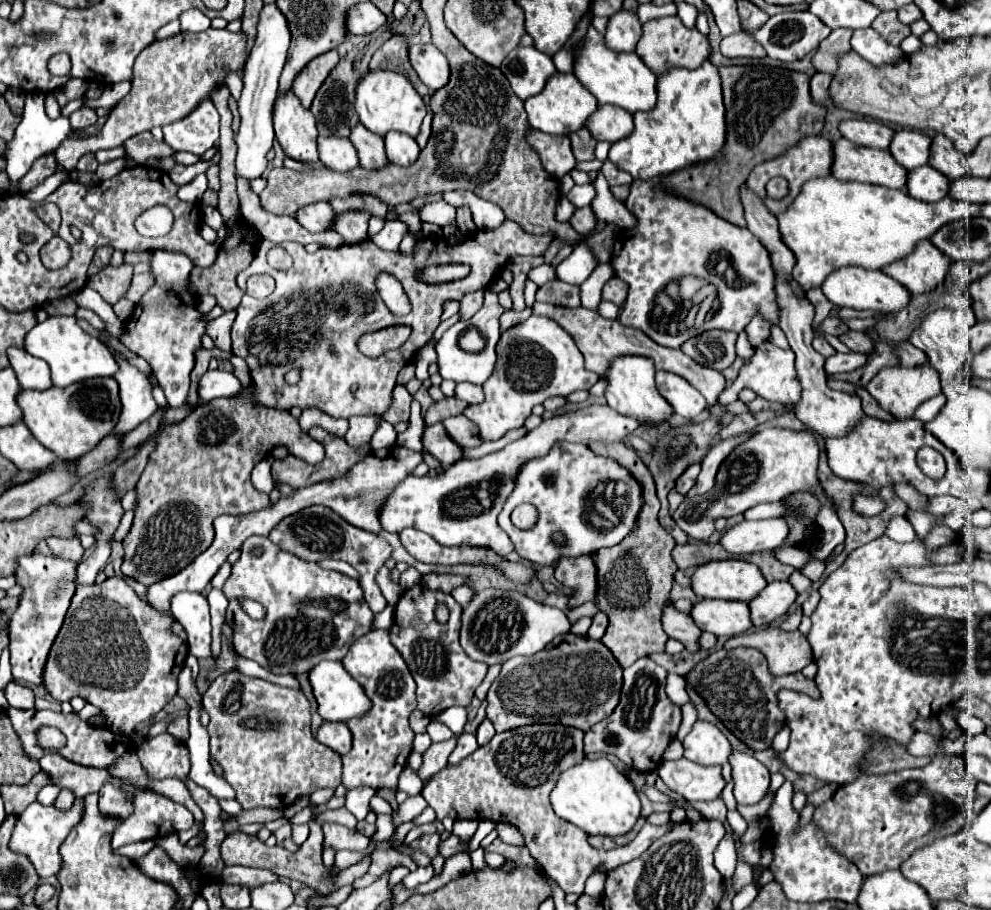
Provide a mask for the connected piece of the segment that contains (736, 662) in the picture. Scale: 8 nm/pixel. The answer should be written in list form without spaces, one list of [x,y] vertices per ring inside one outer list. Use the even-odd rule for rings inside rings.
[[[737,647],[737,649],[719,649],[711,653],[707,659],[699,661],[685,677],[687,685],[697,691],[711,709],[711,713],[749,749],[763,751],[771,747],[773,737],[783,729],[785,717],[777,707],[777,691],[793,689],[807,693],[813,699],[819,699],[819,689],[813,679],[807,679],[803,673],[775,677],[767,669],[767,659],[759,649]]]

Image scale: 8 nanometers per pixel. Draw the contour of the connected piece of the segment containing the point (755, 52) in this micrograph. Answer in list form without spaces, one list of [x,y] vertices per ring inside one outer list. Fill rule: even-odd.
[[[735,33],[721,41],[725,57],[765,57],[765,49],[747,33]]]

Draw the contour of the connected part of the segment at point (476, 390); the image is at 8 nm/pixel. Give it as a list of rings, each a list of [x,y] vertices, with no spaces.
[[[459,383],[455,389],[455,397],[463,399],[467,403],[481,403],[485,399],[483,387],[475,385],[475,383]]]

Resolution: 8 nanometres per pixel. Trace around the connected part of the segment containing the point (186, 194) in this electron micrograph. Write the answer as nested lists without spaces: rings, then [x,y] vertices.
[[[201,173],[201,175],[197,175],[191,183],[183,185],[183,187],[179,189],[179,197],[183,197],[183,201],[201,203],[201,197],[203,197],[205,191],[207,191],[207,175]]]

